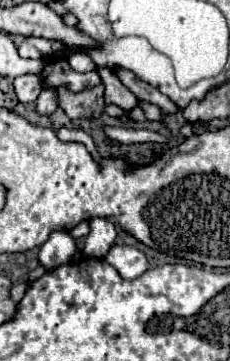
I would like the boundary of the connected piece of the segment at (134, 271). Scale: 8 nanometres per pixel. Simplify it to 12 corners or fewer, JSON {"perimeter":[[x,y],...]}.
{"perimeter":[[112,246],[106,262],[126,280],[148,270],[138,248]]}

